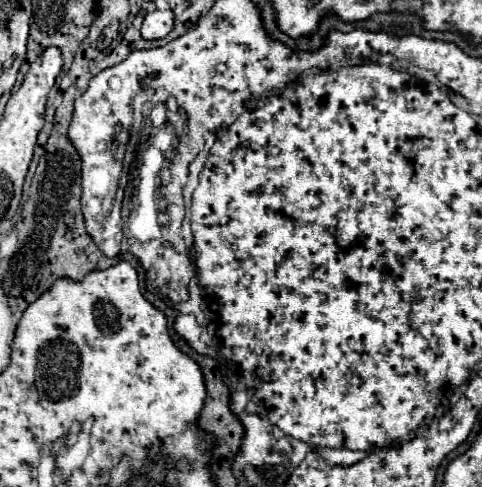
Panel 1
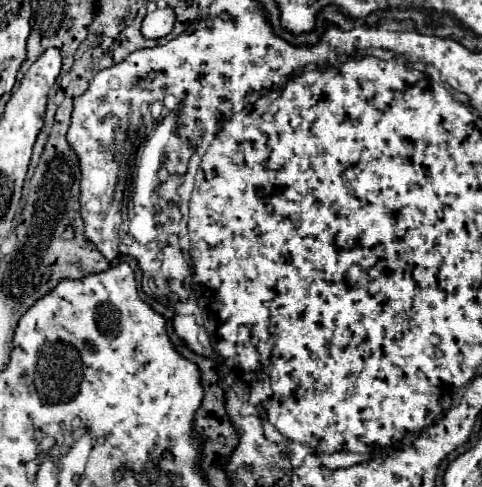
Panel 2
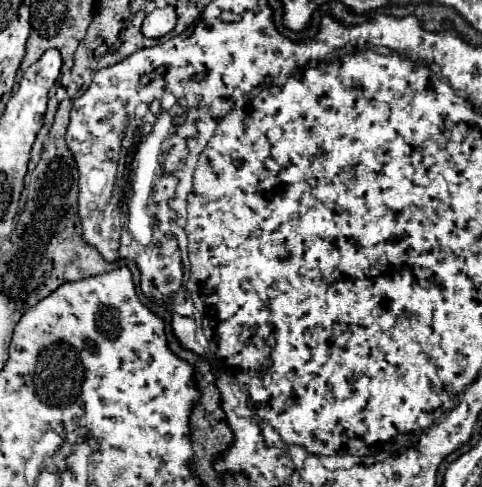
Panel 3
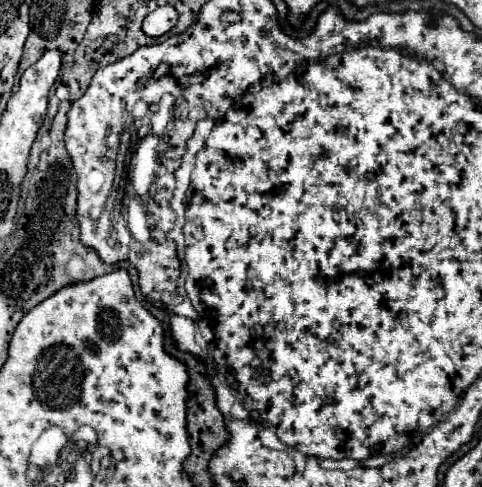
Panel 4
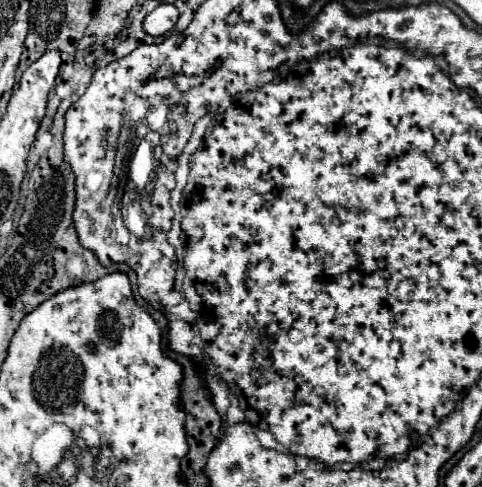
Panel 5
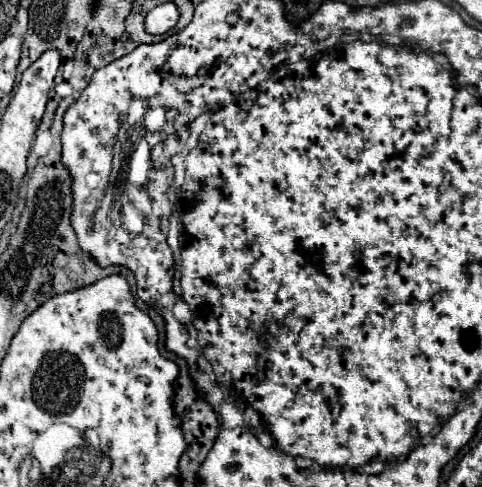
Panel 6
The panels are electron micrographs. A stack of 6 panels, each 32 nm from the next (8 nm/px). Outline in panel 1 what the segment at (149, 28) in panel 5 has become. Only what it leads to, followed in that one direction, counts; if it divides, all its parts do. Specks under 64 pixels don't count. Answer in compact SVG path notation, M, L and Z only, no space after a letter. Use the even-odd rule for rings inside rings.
M154 10L150 14L146 14L144 22L142 22L142 38L144 40L156 40L156 38L164 38L166 34L170 34L174 26L174 14L172 10Z

